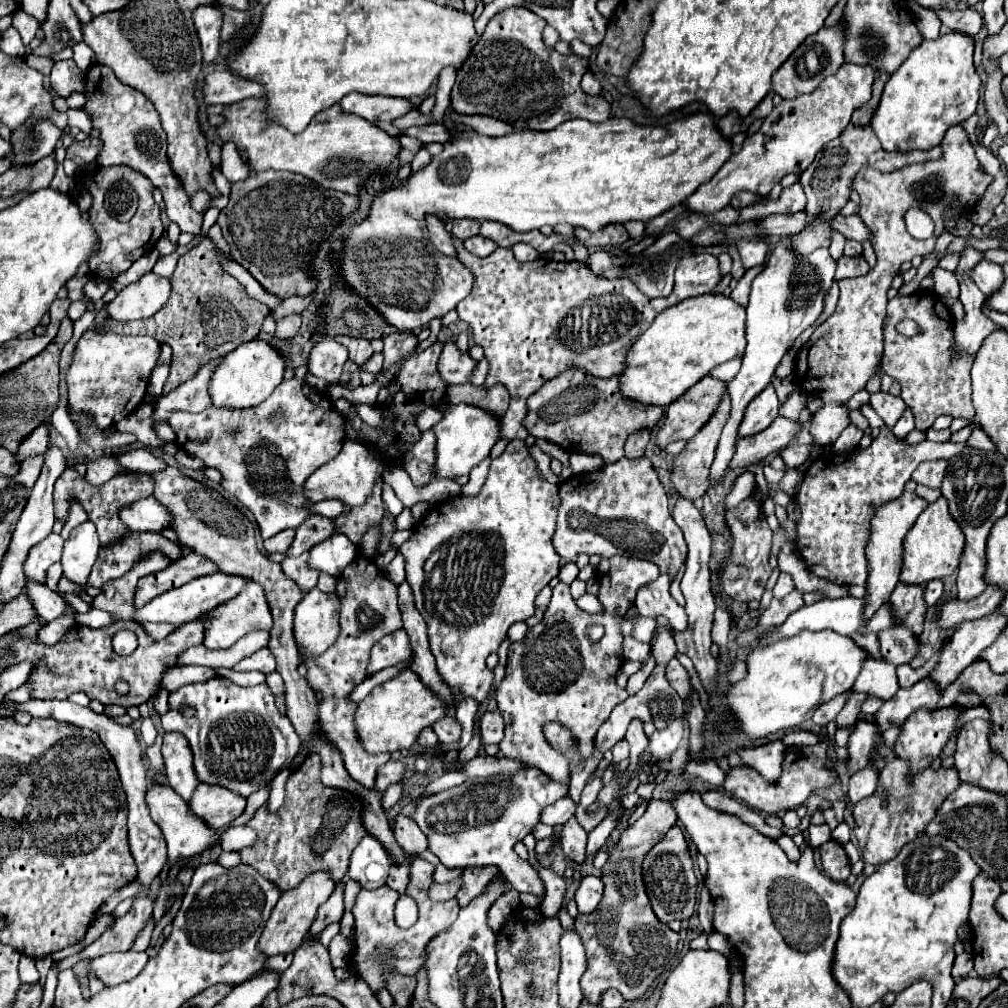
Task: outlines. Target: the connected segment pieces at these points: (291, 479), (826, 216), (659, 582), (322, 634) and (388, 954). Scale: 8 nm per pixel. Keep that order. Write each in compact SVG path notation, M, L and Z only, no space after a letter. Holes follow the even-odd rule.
M283 379L275 393L255 407L231 409L209 405L201 413L171 411L167 421L187 455L201 459L223 475L221 487L255 515L263 539L289 527L295 529L311 517L311 501L303 493L303 483L315 469L339 453L347 423L327 395L313 391L313 387L299 379ZM277 407L283 415L271 419Z
M849 123L847 129L835 141L827 143L819 151L819 155L815 157L811 167L801 175L801 185L803 185L803 191L807 195L805 213L813 221L801 233L795 235L795 245L799 245L799 253L811 253L817 247L829 247L831 221L841 213L841 209L849 201L851 183L863 167L873 167L873 169L879 169L883 173L889 173L889 171L901 169L901 167L911 165L911 163L925 163L925 161L933 161L933 159L939 159L939 157L941 157L941 147L935 147L935 149L929 149L929 151L915 149L915 151L907 151L907 153L899 153L899 151L889 153L881 147L873 129L863 129L859 125Z
M661 573L655 581L643 585L637 591L637 609L645 617L657 617L665 615L669 619L669 625L673 631L683 633L687 629L687 615L683 607L673 603L673 597L669 593L673 583L673 577L669 573Z
M313 587L295 609L295 641L301 653L323 653L339 635L339 597Z
M415 857L411 861L411 875L409 875L409 885L405 893L413 897L419 905L419 921L409 931L399 929L393 921L395 903L399 899L399 893L395 889L383 885L373 891L361 889L361 893L357 895L357 901L353 907L355 951L351 955L351 971L355 973L355 977L363 979L373 993L379 993L381 989L385 989L387 975L391 971L397 971L399 975L417 975L417 971L427 961L427 945L431 943L431 939L437 937L441 931L449 929L459 913L460 906L457 899L449 899L443 903L429 899L429 889L433 885L433 869L435 867L421 857Z

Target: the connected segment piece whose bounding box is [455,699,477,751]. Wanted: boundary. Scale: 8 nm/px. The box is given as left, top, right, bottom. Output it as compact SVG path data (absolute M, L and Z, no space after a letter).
M461 699L461 705L457 707L457 711L455 711L455 717L459 719L459 723L463 725L463 735L461 735L461 741L459 741L459 751L471 741L471 737L473 737L473 717L475 717L475 713L477 713L477 705L475 705L475 701L471 701L471 699Z

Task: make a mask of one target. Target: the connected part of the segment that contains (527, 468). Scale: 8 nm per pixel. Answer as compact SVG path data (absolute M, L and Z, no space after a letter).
M515 439L515 441L511 441L507 445L503 455L499 455L497 459L491 461L487 481L485 481L483 489L475 497L467 497L467 495L461 493L461 495L455 495L449 501L443 501L441 505L435 505L433 515L425 515L421 519L421 523L417 523L413 535L399 547L399 551L401 551L401 555L405 557L405 563L407 563L407 581L409 581L411 589L413 589L415 605L417 605L419 613L423 615L423 619L427 623L427 629L429 629L429 645L431 645L431 653L435 655L435 661L437 661L437 673L441 675L443 683L451 691L457 689L463 697L471 697L477 703L483 703L489 697L489 691L491 691L491 685L493 685L493 671L485 665L485 659L491 653L497 653L499 645L507 637L507 629L513 623L525 621L527 617L531 617L535 613L535 597L559 573L561 557L559 557L559 553L555 553L555 549L551 545L551 535L555 531L555 519L557 519L557 507L559 507L559 487L541 479L541 473L537 469L537 461L529 455L527 445L523 441L519 441L519 439Z

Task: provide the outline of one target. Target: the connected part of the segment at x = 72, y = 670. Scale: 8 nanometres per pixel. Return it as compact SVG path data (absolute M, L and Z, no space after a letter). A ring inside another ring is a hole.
M117 621L117 623L113 623L109 627L101 627L101 629L89 629L89 627L83 629L77 625L53 647L45 647L39 641L27 641L27 639L19 639L19 641L11 643L11 647L13 647L13 655L17 657L17 661L29 659L35 663L35 671L29 677L29 681L35 683L35 691L33 691L35 699L67 699L71 693L83 691L89 695L89 699L97 699L103 705L117 703L123 707L131 707L131 705L147 703L155 695L155 691L159 689L163 671L175 665L175 657L181 651L185 651L187 647L203 643L203 629L205 629L203 621L193 621L187 625L179 625L165 639L153 641L139 623ZM121 629L133 631L139 641L137 649L127 657L117 655L111 647L113 635ZM119 679L129 683L131 695L117 693L115 683Z

